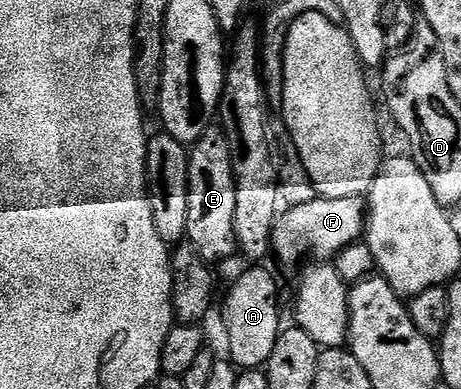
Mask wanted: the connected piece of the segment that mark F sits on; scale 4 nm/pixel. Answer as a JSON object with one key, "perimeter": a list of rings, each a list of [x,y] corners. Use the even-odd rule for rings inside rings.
{"perimeter":[[[362,196],[328,199],[319,197],[306,205],[287,207],[274,222],[273,255],[286,264],[294,264],[301,256],[314,256],[315,261],[337,257],[343,248],[361,241],[366,226],[367,209]]]}

